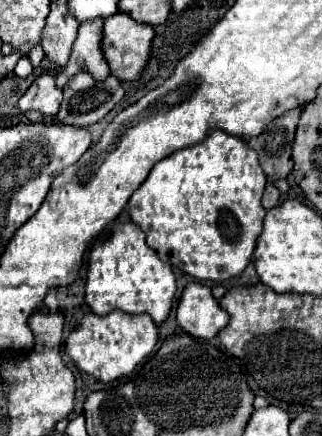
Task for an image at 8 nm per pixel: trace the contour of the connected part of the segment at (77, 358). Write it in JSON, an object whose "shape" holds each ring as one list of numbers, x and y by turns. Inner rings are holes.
{"shape":[[121,311,107,313,105,317,87,315,79,327,75,327,65,343,65,351,71,361,95,379,109,383,117,377,129,375,157,345,159,329,149,315,129,315]]}

